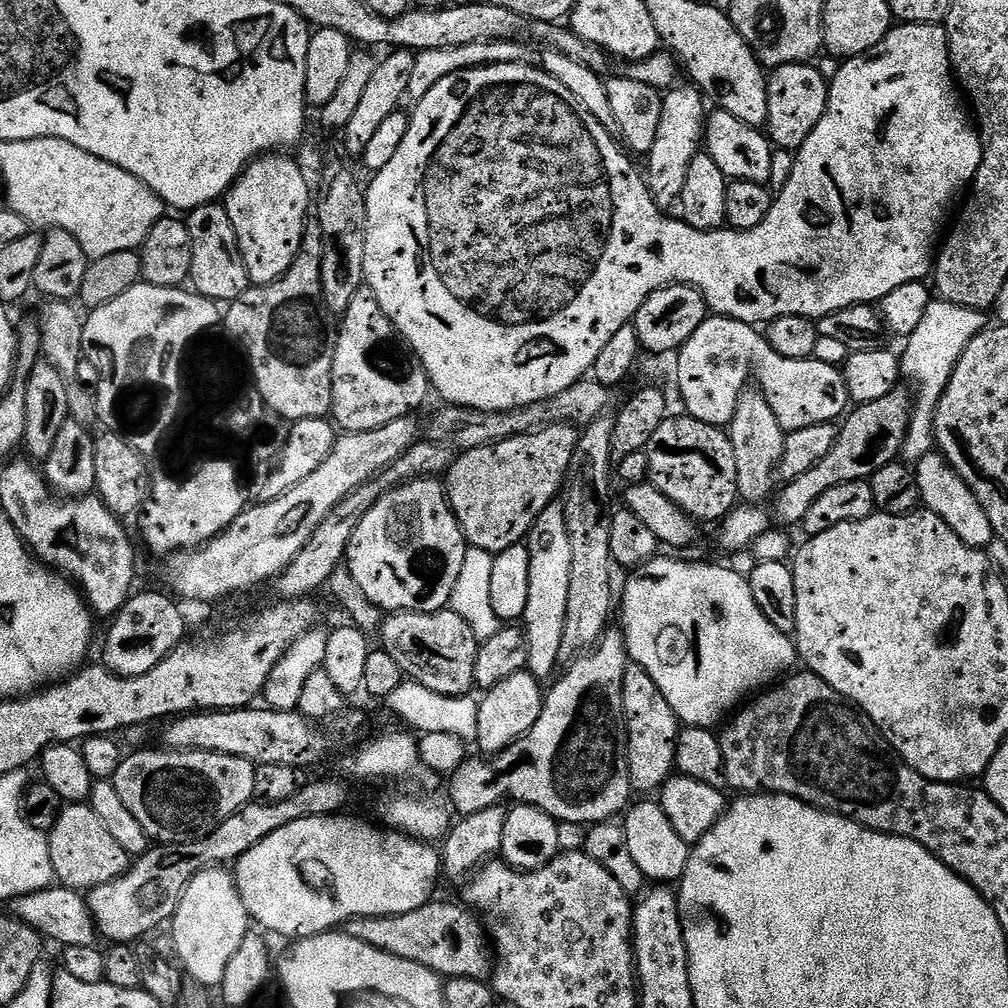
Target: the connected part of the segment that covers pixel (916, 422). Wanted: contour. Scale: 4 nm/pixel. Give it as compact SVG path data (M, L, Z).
M939 298L931 299L929 306L926 308L924 317L922 317L916 330L909 334L905 339L904 350L900 352L900 371L901 375L910 380L917 388L914 388L914 403L912 411L911 425L904 437L901 445L901 457L910 464L915 464L925 457L926 454L935 449L935 423L938 402L941 400L944 385L944 373L942 374L942 364L951 366L956 364L961 357L962 351L966 346L987 328L987 313L981 309L958 306L956 303L950 303L948 300Z

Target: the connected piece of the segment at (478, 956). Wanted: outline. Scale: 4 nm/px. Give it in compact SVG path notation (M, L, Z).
M429 902L418 906L418 910L410 910L410 914L354 918L342 925L342 931L350 938L358 938L358 942L366 942L366 946L374 946L374 950L386 950L386 954L406 958L406 962L418 962L418 966L426 966L434 970L441 978L461 976L462 978L484 980L490 972L490 963L488 964L490 940L486 935L486 928L481 917L473 909L460 902L457 904L436 903Z

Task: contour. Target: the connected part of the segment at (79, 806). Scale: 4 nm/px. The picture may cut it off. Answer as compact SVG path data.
M72 802L62 807L56 825L47 837L54 874L63 887L87 890L129 871L130 857L106 831L106 825L98 819L98 814L94 814L91 803Z

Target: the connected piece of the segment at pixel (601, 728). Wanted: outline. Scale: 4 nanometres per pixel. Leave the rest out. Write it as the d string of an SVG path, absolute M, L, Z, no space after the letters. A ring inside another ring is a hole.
M609 627L608 631L601 636L600 641L596 643L595 648L591 649L587 654L577 656L575 660L567 665L568 668L564 672L564 677L557 682L551 689L547 689L544 705L542 706L542 714L538 718L538 722L534 722L534 726L523 736L521 740L516 740L511 746L495 753L491 758L480 758L484 760L475 760L469 758L462 762L462 766L458 766L458 770L454 770L450 777L452 783L452 792L450 791L450 803L461 817L470 814L478 814L478 810L486 810L495 804L503 805L505 802L515 802L517 804L529 804L544 813L550 814L559 823L566 824L584 824L583 826L591 826L596 823L603 823L613 819L614 814L623 813L629 807L630 801L634 796L634 789L630 782L630 770L628 769L628 731L624 725L624 707L622 706L622 674L624 668L629 664L628 647L624 641L623 631L619 627Z

